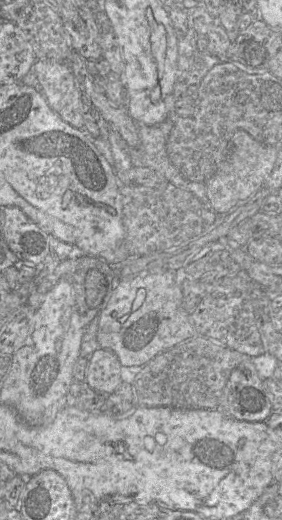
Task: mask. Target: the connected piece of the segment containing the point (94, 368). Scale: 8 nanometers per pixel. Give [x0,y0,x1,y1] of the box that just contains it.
[86,348,121,395]

